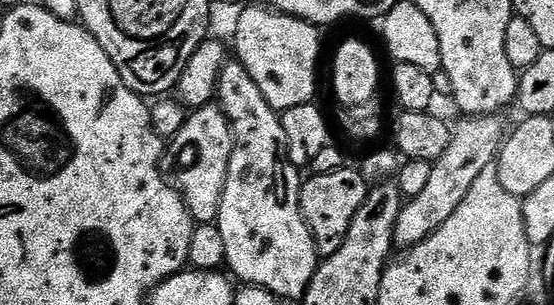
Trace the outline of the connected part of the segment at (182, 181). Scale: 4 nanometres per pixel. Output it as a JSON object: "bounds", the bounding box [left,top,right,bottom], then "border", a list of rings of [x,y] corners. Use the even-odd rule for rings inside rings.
{"bounds":[168,101,234,225],"border":[[[211,101],[206,106],[191,110],[186,116],[180,133],[169,140],[168,147],[182,151],[186,160],[178,171],[176,190],[190,210],[190,217],[198,225],[214,225],[218,222],[220,201],[228,177],[228,165],[234,148],[234,134],[228,117],[217,102]]]}

